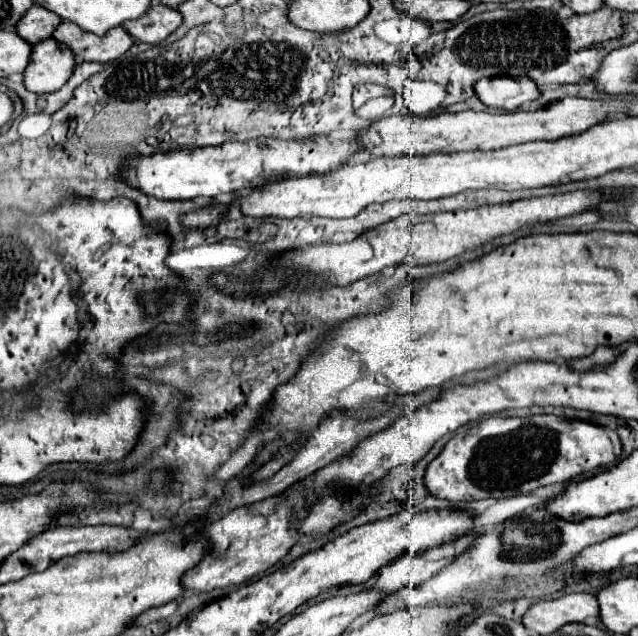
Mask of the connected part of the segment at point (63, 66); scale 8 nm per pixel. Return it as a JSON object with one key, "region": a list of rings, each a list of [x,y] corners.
{"region":[[[45,39],[33,45],[31,63],[25,69],[25,87],[39,95],[59,91],[69,81],[75,67],[77,59],[73,59],[61,43]]]}

